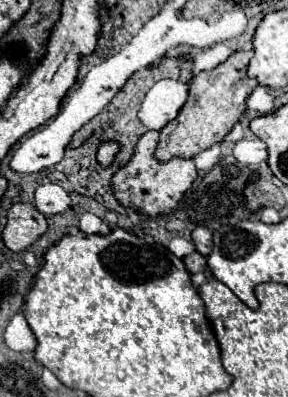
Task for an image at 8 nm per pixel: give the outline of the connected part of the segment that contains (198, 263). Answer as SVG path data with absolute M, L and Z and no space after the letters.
M196 251L190 253L190 255L186 255L182 261L184 261L188 273L200 273L200 271L206 271L208 269L206 267L206 259L200 253L196 253Z

